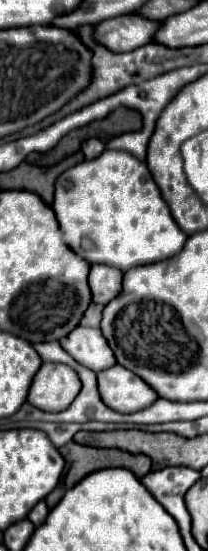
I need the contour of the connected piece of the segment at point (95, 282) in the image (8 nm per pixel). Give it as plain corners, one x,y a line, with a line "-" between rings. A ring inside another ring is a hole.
92,265
88,275
88,285
92,291
92,301
106,305
122,289
122,271
108,265

